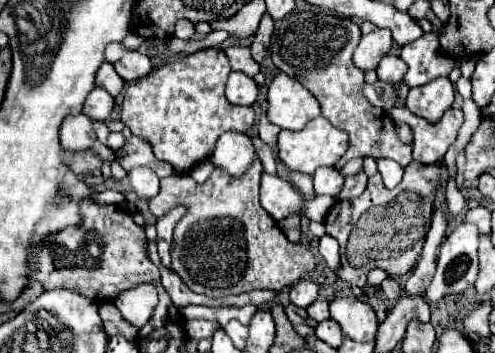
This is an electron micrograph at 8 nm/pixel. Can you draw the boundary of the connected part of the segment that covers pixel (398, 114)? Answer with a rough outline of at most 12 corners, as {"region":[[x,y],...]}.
{"region":[[390,109],[395,123],[414,133],[414,161],[444,157],[464,123],[462,109],[448,109],[440,123]]}

